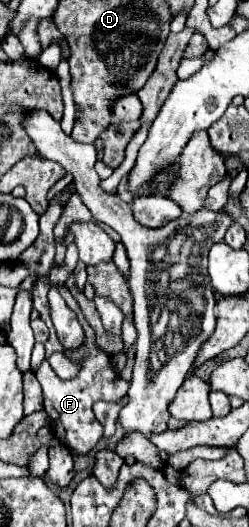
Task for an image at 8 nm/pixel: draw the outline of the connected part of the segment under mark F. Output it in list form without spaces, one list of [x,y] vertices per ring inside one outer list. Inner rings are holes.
[[[39,278],[37,280],[37,286],[33,288],[33,294],[31,294],[31,302],[33,302],[33,308],[39,312],[40,318],[49,327],[49,338],[45,342],[45,360],[41,362],[41,366],[35,370],[35,376],[43,388],[43,394],[45,394],[45,412],[55,428],[55,436],[57,440],[67,446],[73,454],[87,454],[89,450],[93,450],[97,446],[97,442],[101,440],[101,434],[103,434],[103,428],[101,424],[97,422],[91,406],[99,400],[105,400],[105,402],[117,402],[121,400],[125,394],[127,394],[127,388],[129,384],[113,370],[113,362],[111,362],[111,356],[105,354],[97,342],[95,342],[95,330],[87,324],[77,300],[71,296],[71,292],[59,284],[57,290],[61,292],[61,296],[65,298],[67,306],[71,306],[71,310],[75,310],[75,314],[79,316],[79,322],[81,326],[87,330],[87,346],[83,346],[83,350],[79,350],[79,356],[75,354],[73,360],[83,360],[81,362],[81,368],[79,368],[79,374],[71,380],[59,380],[57,374],[51,370],[49,366],[49,356],[55,352],[55,350],[63,350],[63,346],[59,346],[59,338],[55,338],[55,328],[52,324],[49,312],[48,299],[46,296],[46,289],[50,288],[51,280],[49,278]]]

